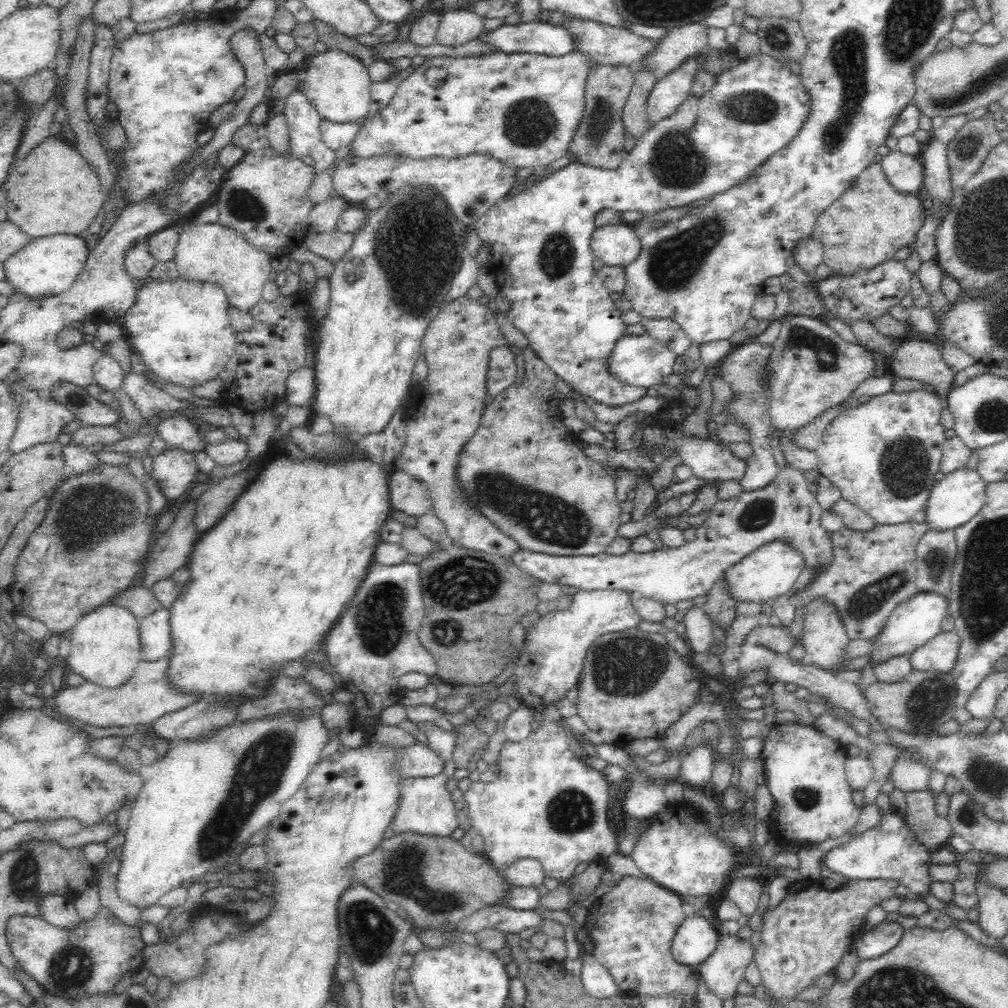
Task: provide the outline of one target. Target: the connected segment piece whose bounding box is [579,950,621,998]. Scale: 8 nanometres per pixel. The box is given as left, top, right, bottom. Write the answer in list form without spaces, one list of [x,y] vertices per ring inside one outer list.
[[[581,950],[579,959],[582,963],[579,977],[586,992],[594,998],[608,998],[621,994],[610,972],[596,960],[592,951]]]

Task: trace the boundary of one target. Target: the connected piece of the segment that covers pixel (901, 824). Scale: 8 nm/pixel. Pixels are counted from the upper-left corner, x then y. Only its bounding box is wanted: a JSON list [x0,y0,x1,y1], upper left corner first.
[822,809,931,897]

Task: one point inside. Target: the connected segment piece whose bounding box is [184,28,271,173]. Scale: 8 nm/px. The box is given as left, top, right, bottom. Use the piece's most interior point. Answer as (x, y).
(245, 44)

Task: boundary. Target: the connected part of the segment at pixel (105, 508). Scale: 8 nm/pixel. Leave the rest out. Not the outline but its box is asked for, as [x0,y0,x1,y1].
[6,463,155,638]

